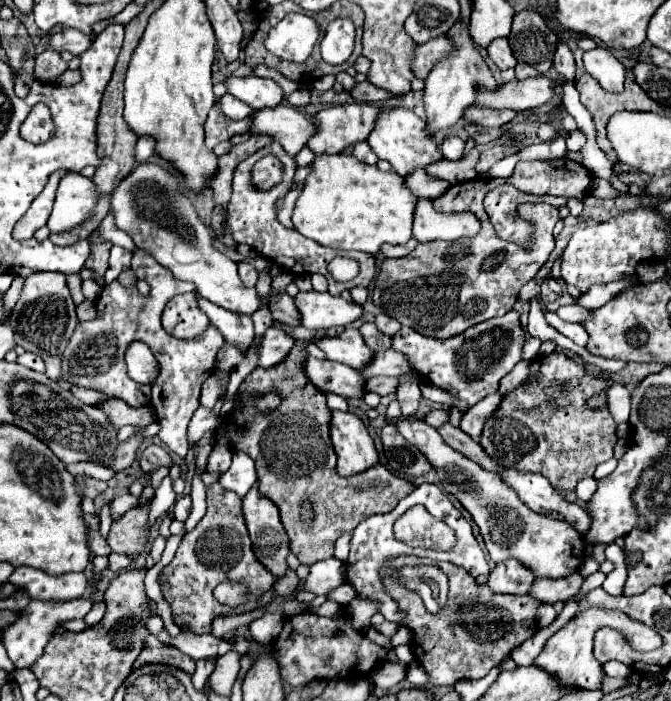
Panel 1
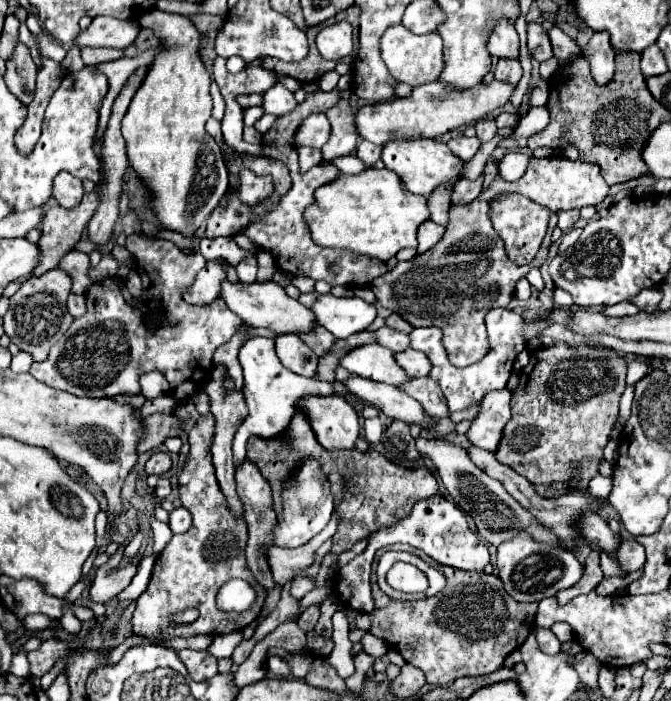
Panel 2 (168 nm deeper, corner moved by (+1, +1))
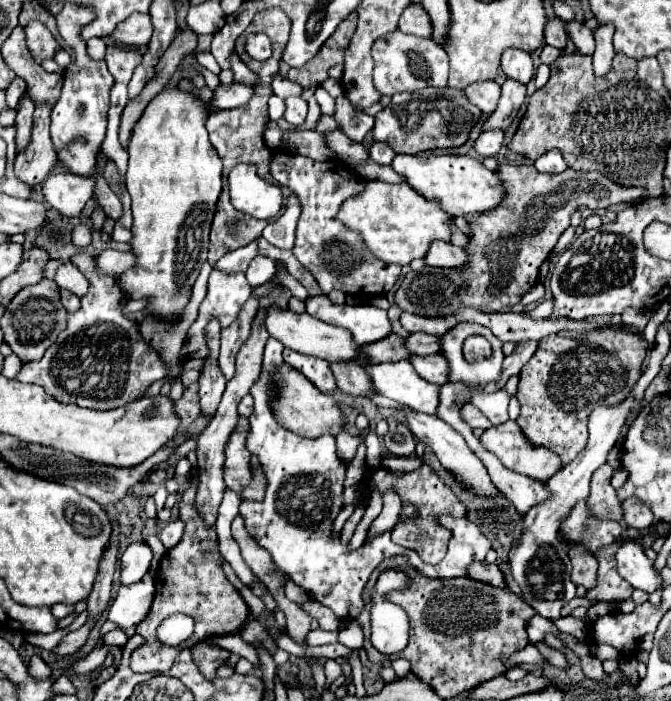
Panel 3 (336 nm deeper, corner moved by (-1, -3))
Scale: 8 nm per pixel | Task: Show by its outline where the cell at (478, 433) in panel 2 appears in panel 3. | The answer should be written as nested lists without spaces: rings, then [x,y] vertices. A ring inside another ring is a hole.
[[[512,419],[486,429],[480,443],[494,453],[502,465],[532,479],[548,481],[556,471],[560,471],[560,457],[546,447],[530,445]]]

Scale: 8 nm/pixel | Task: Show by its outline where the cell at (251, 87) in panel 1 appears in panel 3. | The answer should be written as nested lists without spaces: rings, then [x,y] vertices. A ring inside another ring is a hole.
[[[288,97],[284,103],[286,103],[284,119],[286,119],[290,125],[294,125],[294,127],[302,125],[304,119],[306,119],[306,113],[308,113],[306,101],[304,101],[302,97]]]

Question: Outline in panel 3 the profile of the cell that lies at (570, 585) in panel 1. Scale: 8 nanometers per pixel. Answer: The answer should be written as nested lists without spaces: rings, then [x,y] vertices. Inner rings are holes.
[[[620,543],[614,545],[604,545],[602,549],[596,551],[596,559],[598,559],[598,581],[594,589],[586,591],[586,599],[594,599],[594,601],[624,601],[632,595],[632,587],[622,581],[622,577],[616,571],[616,559],[614,553],[618,549]]]

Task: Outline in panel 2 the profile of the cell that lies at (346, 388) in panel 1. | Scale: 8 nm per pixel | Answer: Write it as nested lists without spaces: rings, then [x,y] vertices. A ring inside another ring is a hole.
[[[354,375],[346,381],[346,387],[350,393],[374,405],[390,419],[402,419],[404,423],[418,425],[420,429],[428,429],[434,423],[434,419],[426,415],[422,405],[398,387],[380,385],[376,381],[364,381],[362,377]]]

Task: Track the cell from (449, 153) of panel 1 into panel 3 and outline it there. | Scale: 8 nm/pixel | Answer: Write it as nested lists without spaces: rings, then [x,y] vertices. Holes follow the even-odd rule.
[[[482,131],[480,137],[474,141],[474,151],[480,157],[494,157],[502,147],[504,131]]]

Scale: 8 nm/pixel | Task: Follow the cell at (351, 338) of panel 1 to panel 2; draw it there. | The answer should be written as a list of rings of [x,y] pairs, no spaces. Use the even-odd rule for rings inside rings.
[[[362,345],[354,349],[352,353],[348,353],[348,357],[344,357],[342,367],[358,377],[388,385],[404,385],[412,379],[396,363],[394,353],[390,349],[384,349],[382,345]]]

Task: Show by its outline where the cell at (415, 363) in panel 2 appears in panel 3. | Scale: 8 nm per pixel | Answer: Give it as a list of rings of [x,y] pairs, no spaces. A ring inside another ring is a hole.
[[[436,353],[436,355],[426,355],[426,357],[418,357],[418,355],[412,355],[410,357],[410,363],[414,365],[416,373],[430,381],[430,383],[436,383],[436,385],[444,385],[448,381],[448,363],[446,359]]]

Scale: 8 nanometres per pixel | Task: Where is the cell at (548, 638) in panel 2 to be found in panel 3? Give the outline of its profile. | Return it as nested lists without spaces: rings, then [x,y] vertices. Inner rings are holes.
[[[528,643],[526,649],[514,653],[510,659],[514,659],[514,661],[520,663],[520,665],[524,665],[524,663],[526,663],[526,665],[544,665],[544,663],[546,663],[544,655],[542,655],[532,643]]]

